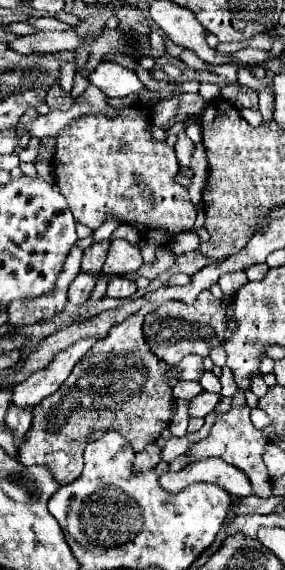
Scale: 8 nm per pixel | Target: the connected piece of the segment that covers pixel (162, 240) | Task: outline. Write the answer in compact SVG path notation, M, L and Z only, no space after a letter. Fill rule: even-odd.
M132 105L132 107L120 107L118 115L114 117L82 115L74 119L56 137L56 149L54 149L56 185L60 187L60 193L66 197L78 223L84 223L86 227L96 231L106 221L106 215L112 213L120 217L122 223L136 227L138 233L146 233L150 229L148 239L154 239L158 245L166 245L180 231L194 227L196 213L190 203L190 195L176 181L180 165L174 147L170 147L166 141L156 141L150 133L150 127L152 127L150 107Z

